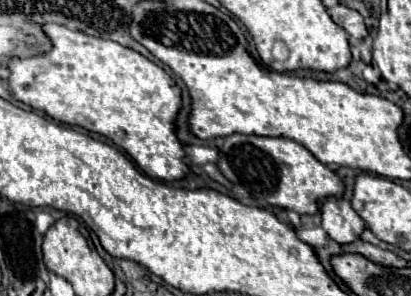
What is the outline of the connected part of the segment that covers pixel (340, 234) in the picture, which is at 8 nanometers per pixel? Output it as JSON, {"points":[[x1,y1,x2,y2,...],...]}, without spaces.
{"points":[[336,197,326,199,322,203,320,215,322,215,322,227,338,243,352,243,366,229,366,223,358,217,350,201,346,199]]}

